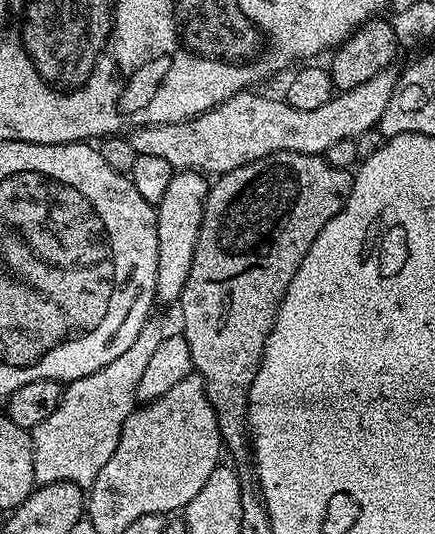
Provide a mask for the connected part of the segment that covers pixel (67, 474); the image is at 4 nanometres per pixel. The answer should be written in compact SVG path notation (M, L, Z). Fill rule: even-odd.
M113 363L107 366L111 373L103 369L103 381L86 381L82 377L66 382L63 398L53 415L30 430L35 480L39 485L90 487L97 479L97 471L101 471L101 467L109 463L109 455L117 451L121 427L137 403L127 403L127 381L119 381Z

